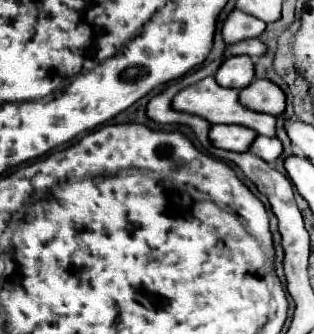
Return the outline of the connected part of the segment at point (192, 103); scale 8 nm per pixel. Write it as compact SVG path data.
M206 77L186 89L182 89L174 101L172 101L174 109L178 111L186 111L186 113L194 113L200 117L206 117L210 123L236 123L236 125L244 125L254 129L258 135L266 135L266 137L276 137L276 115L268 115L268 113L258 113L258 111L250 111L246 109L240 101L238 101L238 91L236 89L224 89L216 83L214 77Z

